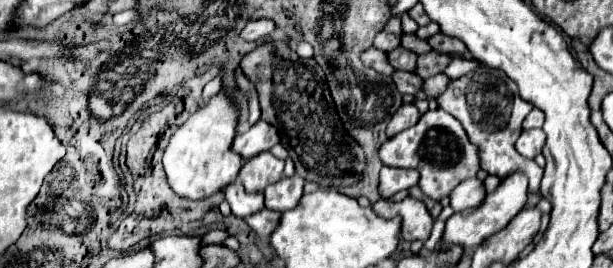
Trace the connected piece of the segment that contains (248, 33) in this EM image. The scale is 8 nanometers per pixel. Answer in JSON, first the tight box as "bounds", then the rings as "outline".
{"bounds":[242,20,276,42],"outline":[[[254,20],[254,22],[246,24],[246,28],[242,32],[242,38],[248,40],[248,42],[256,42],[264,36],[270,36],[274,28],[276,28],[276,24],[272,20]]]}

